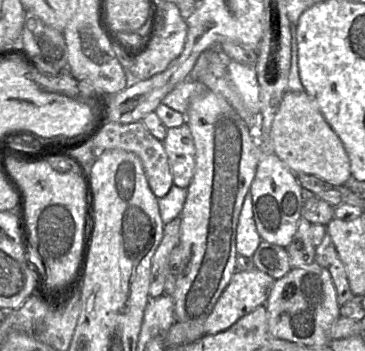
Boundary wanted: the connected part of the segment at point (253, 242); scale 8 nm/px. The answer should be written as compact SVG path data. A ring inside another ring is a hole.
M250 192L244 198L237 225L237 254L251 258L262 239L258 234L253 215L253 198Z

